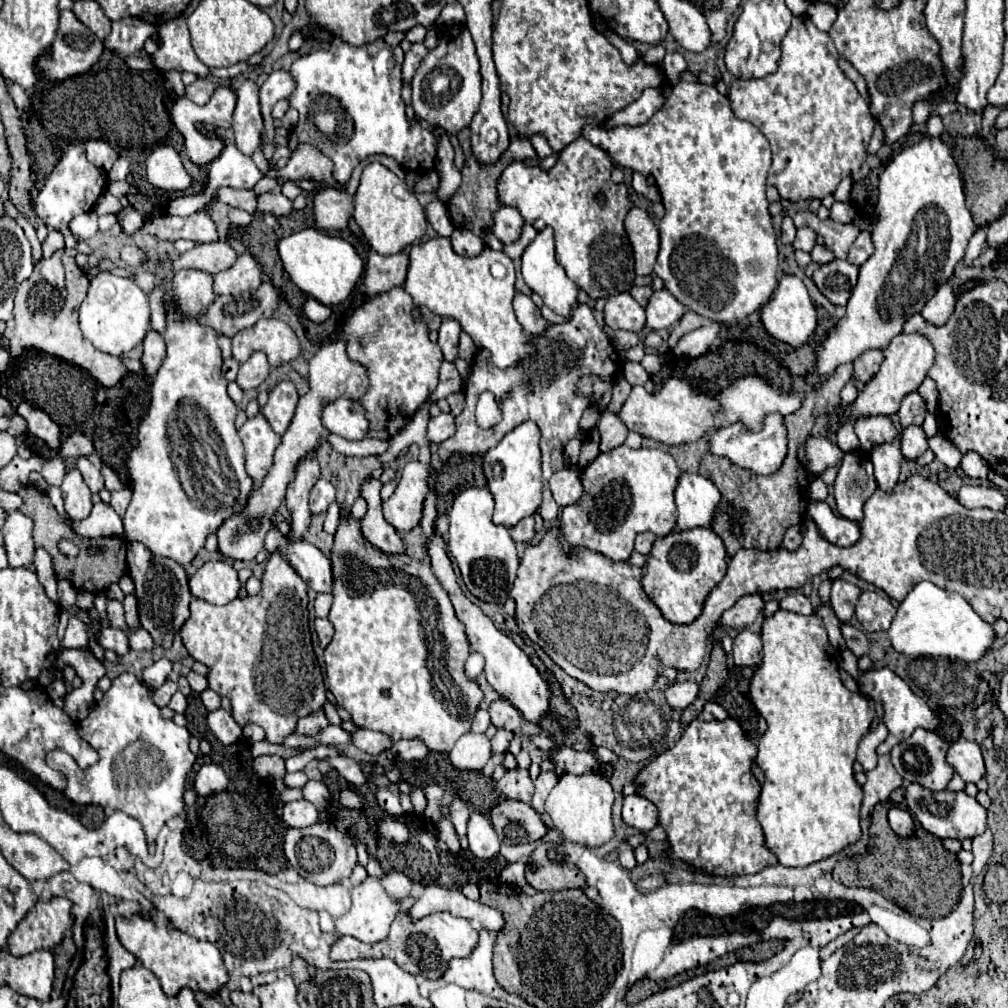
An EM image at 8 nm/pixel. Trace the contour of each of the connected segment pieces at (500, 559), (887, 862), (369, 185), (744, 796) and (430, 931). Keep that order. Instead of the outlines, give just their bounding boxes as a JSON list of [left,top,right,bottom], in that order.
[[446,486,518,604],[832,802,960,918],[354,162,428,254],[636,718,778,876],[330,912,476,980]]

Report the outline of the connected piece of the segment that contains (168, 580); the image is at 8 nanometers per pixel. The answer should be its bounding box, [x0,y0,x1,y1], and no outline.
[128,542,192,648]

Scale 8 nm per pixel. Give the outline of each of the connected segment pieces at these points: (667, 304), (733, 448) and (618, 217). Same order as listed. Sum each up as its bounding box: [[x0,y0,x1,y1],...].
[[646,288,686,330],[710,416,788,474],[498,138,636,298]]

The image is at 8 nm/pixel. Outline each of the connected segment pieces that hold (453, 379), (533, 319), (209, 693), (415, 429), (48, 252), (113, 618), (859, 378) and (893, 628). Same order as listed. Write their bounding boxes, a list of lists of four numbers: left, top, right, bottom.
[[428,360,462,400],[512,292,548,336],[200,688,220,710],[382,404,430,464],[42,230,64,258],[108,600,128,632],[852,350,884,390],[886,582,996,662]]

